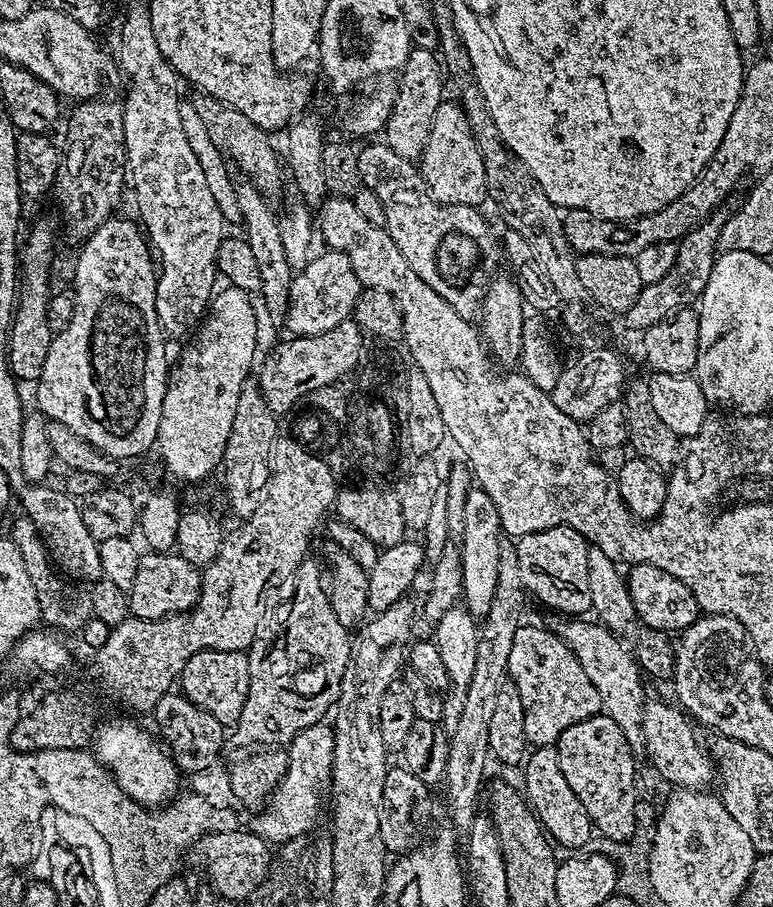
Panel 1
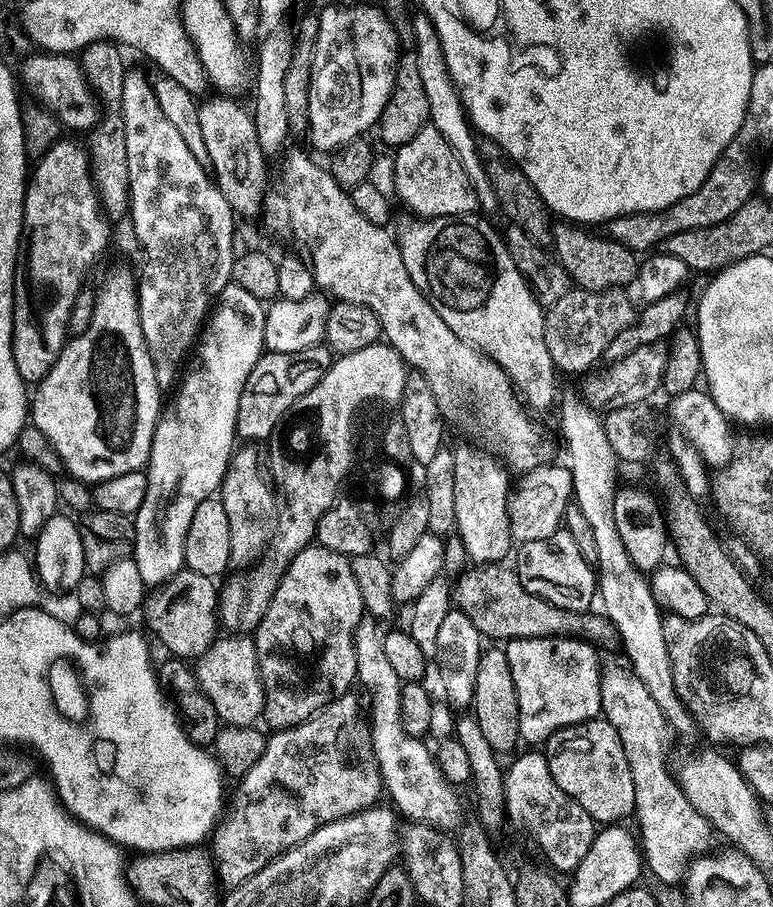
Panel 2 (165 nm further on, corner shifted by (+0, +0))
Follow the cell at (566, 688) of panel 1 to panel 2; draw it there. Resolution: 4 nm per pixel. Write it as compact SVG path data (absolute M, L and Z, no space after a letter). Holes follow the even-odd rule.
M571 635L518 637L507 641L506 651L518 696L520 739L525 745L543 745L556 731L601 715L596 707L596 682L602 656L588 640Z

